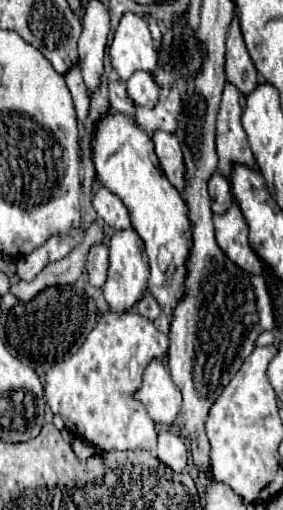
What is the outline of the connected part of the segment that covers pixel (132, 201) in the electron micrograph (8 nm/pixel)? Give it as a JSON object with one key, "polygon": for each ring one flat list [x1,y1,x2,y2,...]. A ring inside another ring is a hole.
{"polygon":[[105,113,95,125,91,139,91,153,97,171,97,179,115,193,131,215,131,225,137,235,143,239,147,257,149,257,149,293,159,301,161,309,171,319,173,305,181,297,181,289,185,289,185,261,189,259,191,241,191,219,187,205,179,191,169,183,165,173,161,171,159,159,155,155,155,145,151,137,137,125,137,121,123,113],[163,293,171,293,171,301,163,299]]}

